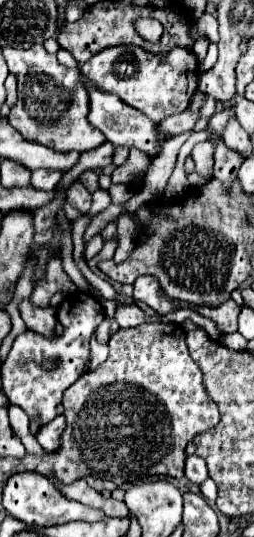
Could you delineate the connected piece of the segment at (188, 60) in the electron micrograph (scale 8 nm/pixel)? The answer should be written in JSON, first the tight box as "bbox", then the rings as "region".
{"bbox":[82,45,198,123],"region":[[[134,45],[106,48],[82,65],[82,73],[92,83],[96,83],[102,91],[110,91],[118,95],[124,103],[142,111],[154,123],[160,123],[162,119],[174,113],[182,113],[190,105],[190,99],[198,87],[196,69],[198,69],[198,61],[194,53],[182,47],[174,47],[164,55],[162,53],[154,55]]]}

